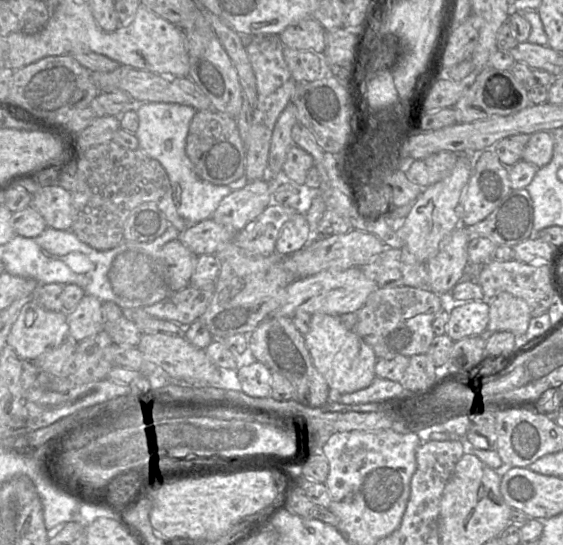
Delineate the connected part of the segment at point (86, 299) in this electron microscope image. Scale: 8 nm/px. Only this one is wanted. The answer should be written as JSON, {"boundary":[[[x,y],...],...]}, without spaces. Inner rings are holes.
{"boundary":[[[85,295],[77,307],[67,312],[69,338],[80,342],[103,329],[102,302],[92,295]]]}

